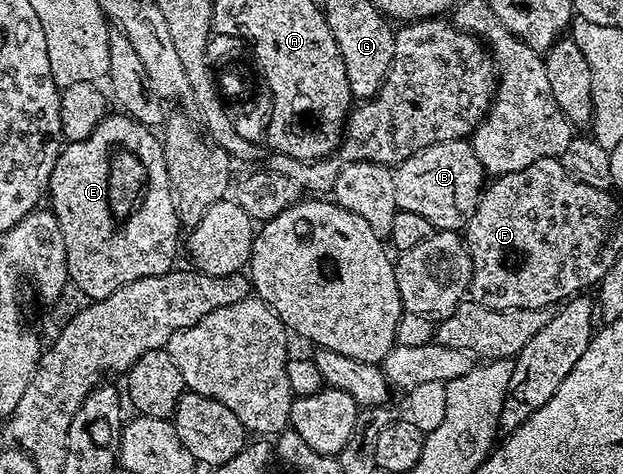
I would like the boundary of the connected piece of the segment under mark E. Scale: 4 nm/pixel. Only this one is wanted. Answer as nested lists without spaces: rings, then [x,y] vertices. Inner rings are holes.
[[[123,112],[109,113],[102,121],[90,132],[88,138],[83,138],[77,142],[68,142],[61,149],[58,160],[54,164],[54,172],[52,179],[48,182],[48,190],[50,198],[52,194],[52,203],[50,209],[56,215],[58,224],[62,228],[62,240],[66,244],[66,260],[68,261],[68,277],[71,285],[77,286],[82,293],[85,294],[85,299],[95,300],[110,296],[110,292],[114,292],[118,288],[122,288],[126,284],[130,284],[139,278],[146,276],[158,276],[164,274],[167,270],[173,269],[176,258],[176,241],[181,241],[182,227],[176,209],[174,208],[174,200],[170,192],[170,180],[166,176],[166,160],[164,159],[164,147],[161,139],[156,138],[149,127],[144,126],[140,122],[135,122],[134,119],[128,117]]]

